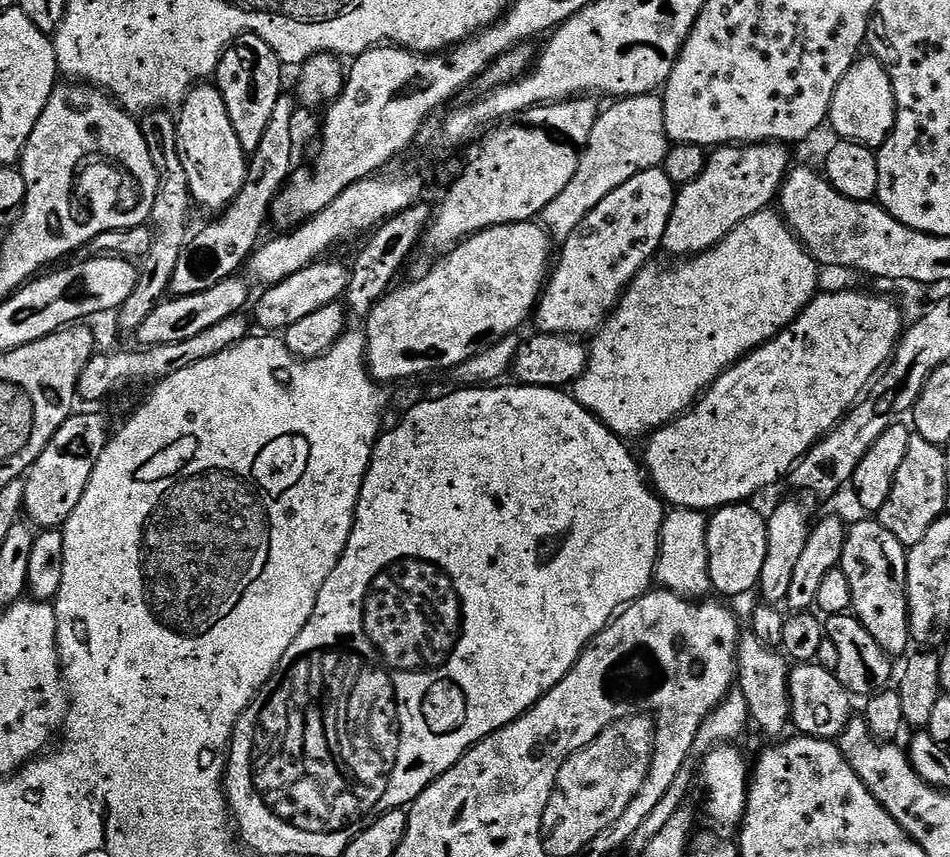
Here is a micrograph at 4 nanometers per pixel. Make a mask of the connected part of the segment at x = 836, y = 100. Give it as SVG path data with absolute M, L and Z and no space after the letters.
M875 58L864 59L857 59L850 70L846 70L842 82L838 82L828 111L828 120L830 128L832 124L840 140L852 140L856 144L879 150L896 125L896 99L884 65Z

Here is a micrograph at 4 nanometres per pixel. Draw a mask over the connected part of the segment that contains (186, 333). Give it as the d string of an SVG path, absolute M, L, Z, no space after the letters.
M235 275L228 280L218 282L218 286L214 286L210 290L161 300L154 310L150 310L150 318L146 318L146 322L142 322L140 329L134 333L137 345L153 348L159 344L186 342L186 338L194 338L198 334L202 334L202 330L207 330L209 326L222 322L222 318L230 318L243 313L244 307L248 304L249 281L240 279L239 275Z

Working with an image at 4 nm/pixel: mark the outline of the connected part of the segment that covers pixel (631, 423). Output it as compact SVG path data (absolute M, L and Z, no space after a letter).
M765 210L746 218L746 222L734 226L734 230L730 234L726 234L726 238L722 238L722 242L715 244L709 252L702 252L698 256L681 259L677 263L680 264L677 268L663 268L662 265L656 263L645 264L641 272L628 283L628 289L620 297L616 309L605 320L603 328L595 333L590 344L588 366L583 374L576 379L574 385L574 395L577 402L603 422L615 436L621 438L629 438L628 436L647 437L657 428L663 428L664 425L672 423L677 416L684 415L704 395L706 389L716 381L717 376L721 376L723 372L732 367L733 364L737 364L744 356L749 356L755 348L760 348L766 342L770 342L783 328L790 327L799 318L804 307L818 294L816 283L820 280L821 272L816 259L800 243L799 236L788 227L788 221L776 210Z

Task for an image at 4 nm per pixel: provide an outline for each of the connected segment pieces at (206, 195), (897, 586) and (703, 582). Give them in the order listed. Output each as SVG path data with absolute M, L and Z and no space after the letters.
M201 82L188 93L178 109L176 141L178 158L182 158L193 201L199 207L201 204L215 210L227 208L246 182L249 157L234 130L234 122L230 122L224 95L215 83Z
M864 518L848 528L840 567L850 581L853 615L886 653L902 650L911 641L908 608L907 547L877 519Z
M677 508L665 515L660 531L660 557L656 560L654 577L661 589L685 598L709 595L712 583L708 573L708 521L709 517L703 511L694 508Z

